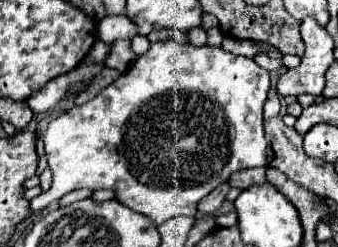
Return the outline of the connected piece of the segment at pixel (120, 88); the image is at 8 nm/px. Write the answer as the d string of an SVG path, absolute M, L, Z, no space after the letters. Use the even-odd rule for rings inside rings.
M175 41L153 43L151 49L137 59L133 69L119 75L119 79L113 81L109 87L105 87L97 97L93 97L91 101L87 101L81 107L69 109L67 113L59 115L57 119L53 119L49 123L49 127L47 127L47 131L43 135L43 147L45 147L49 169L53 173L53 187L47 193L41 193L35 199L31 199L29 205L33 209L41 211L51 201L61 199L65 193L87 187L87 189L93 189L93 191L95 189L113 189L117 193L117 201L121 201L129 209L149 217L155 225L161 225L167 219L177 217L177 215L195 215L197 213L197 203L211 189L215 189L215 185L225 183L227 177L233 171L241 171L241 169L249 169L249 167L265 167L267 165L267 141L263 137L263 103L267 99L269 87L271 87L269 73L249 57L239 57L239 55L233 55L233 53L227 53L227 51L219 49L219 47L209 47L209 45L193 47L193 45L179 45Z

